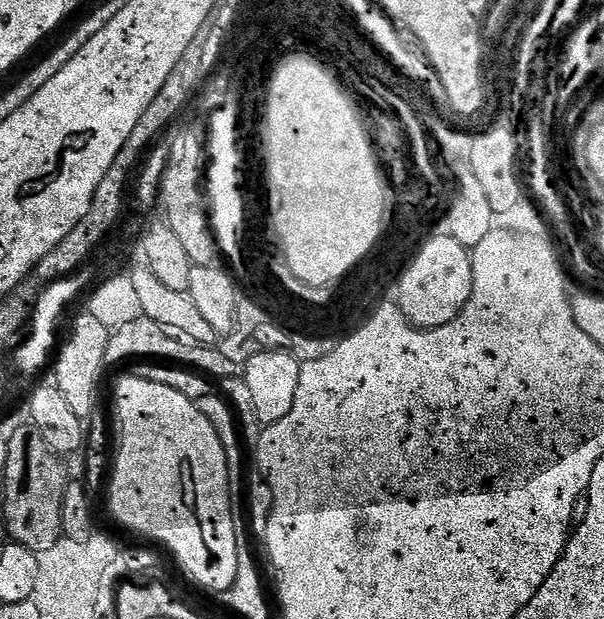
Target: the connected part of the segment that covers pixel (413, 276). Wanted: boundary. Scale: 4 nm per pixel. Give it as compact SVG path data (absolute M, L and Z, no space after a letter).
M429 235L420 245L420 251L400 273L395 285L395 303L416 328L446 326L464 309L472 293L473 253L450 235L436 235Z

